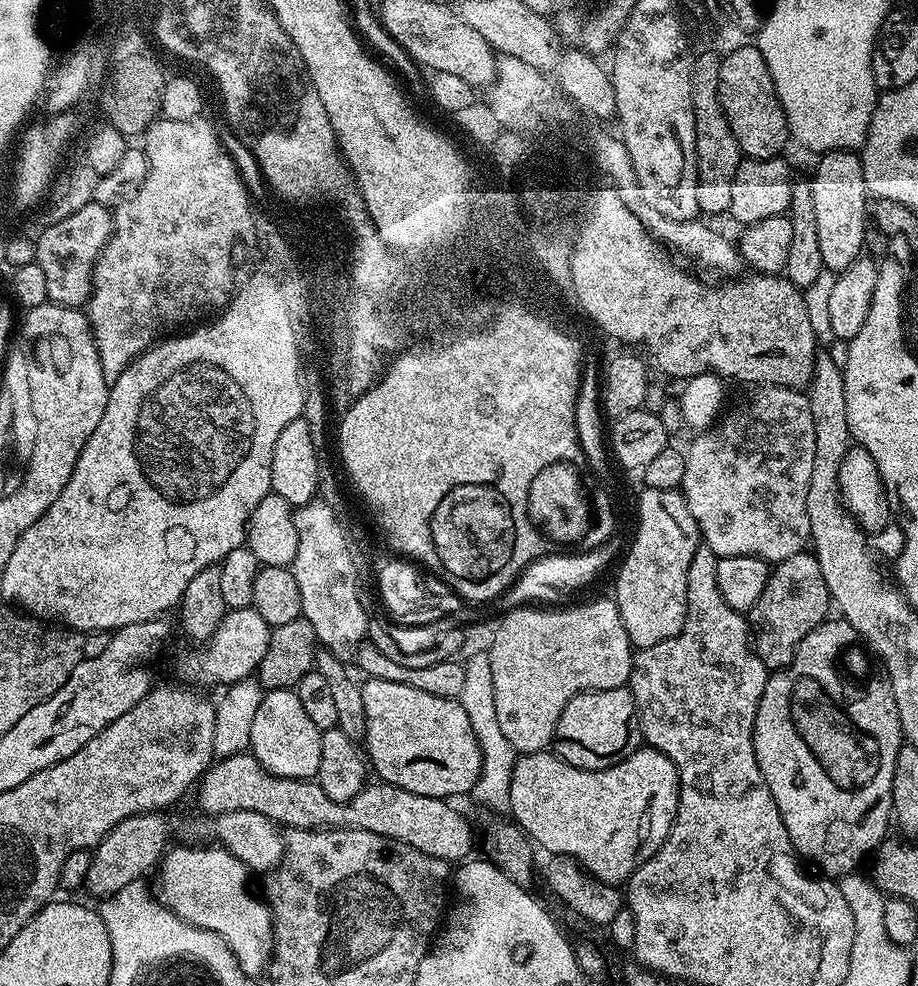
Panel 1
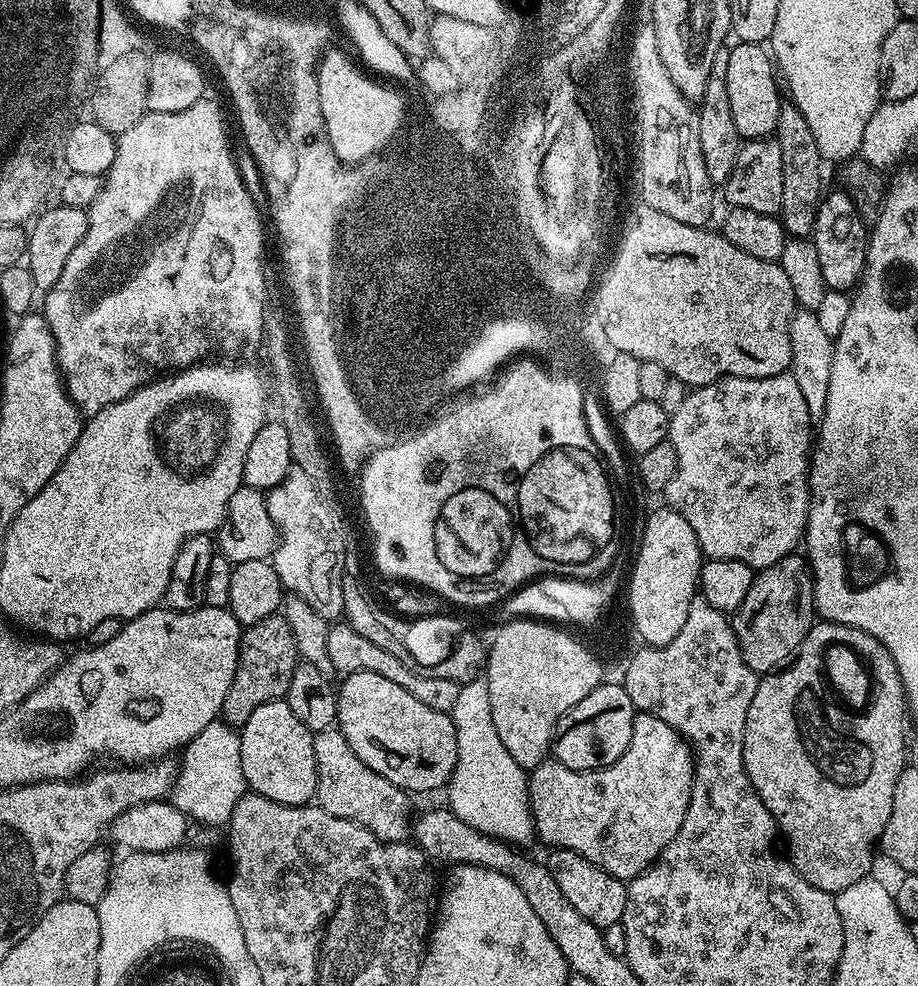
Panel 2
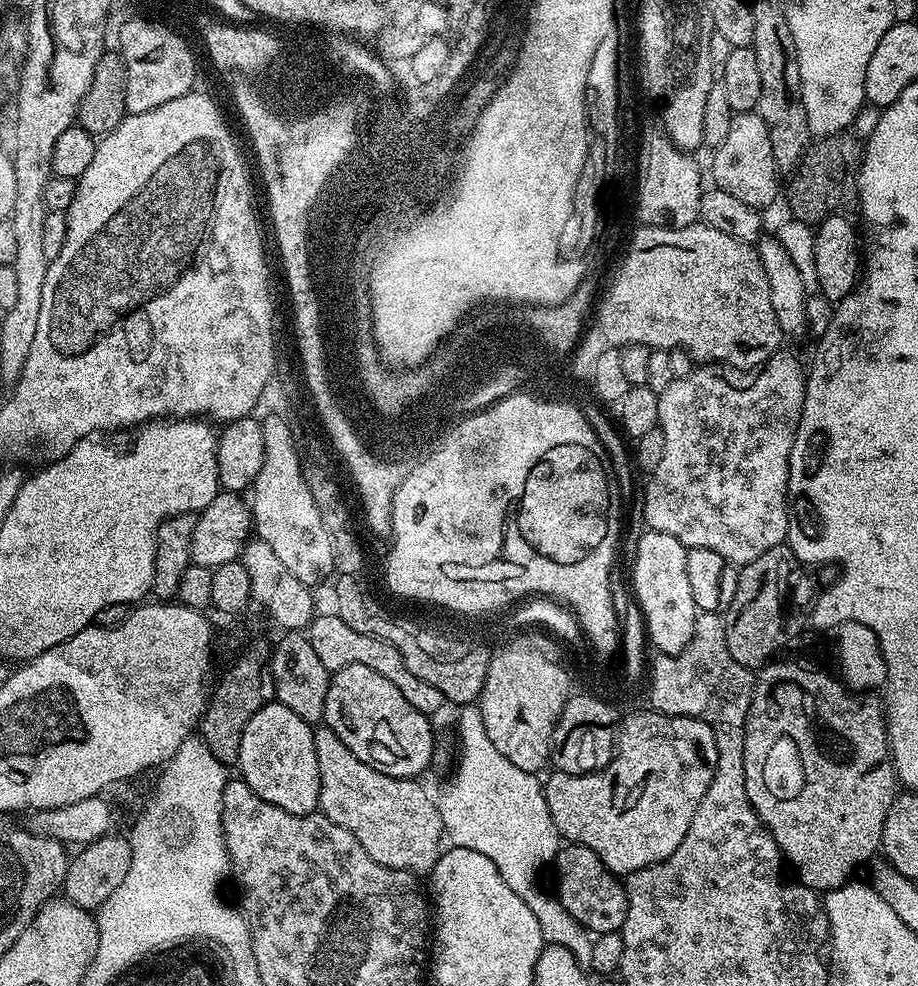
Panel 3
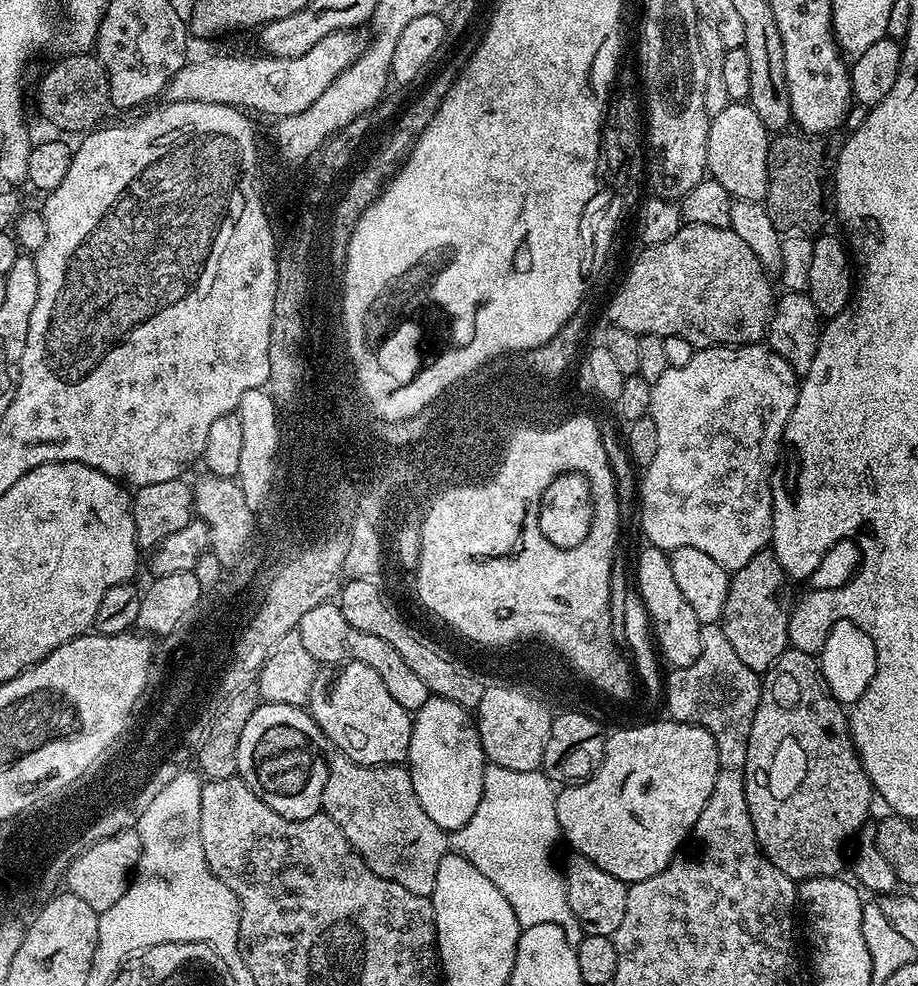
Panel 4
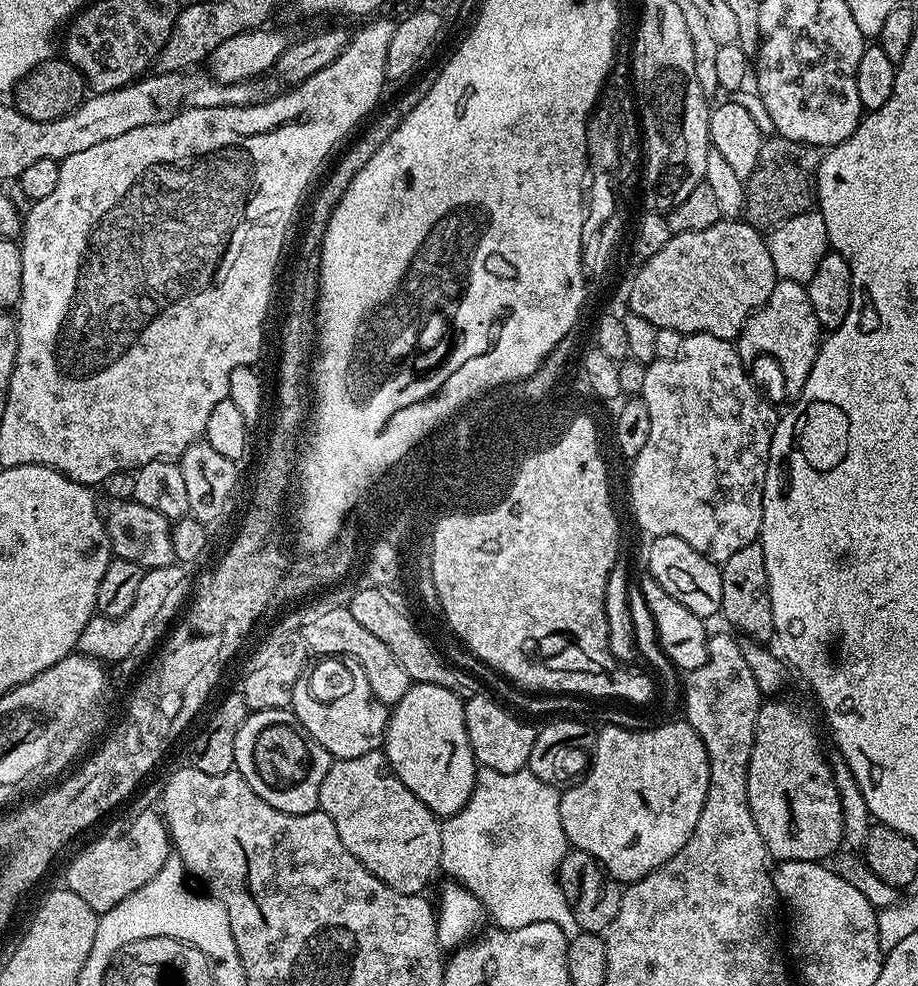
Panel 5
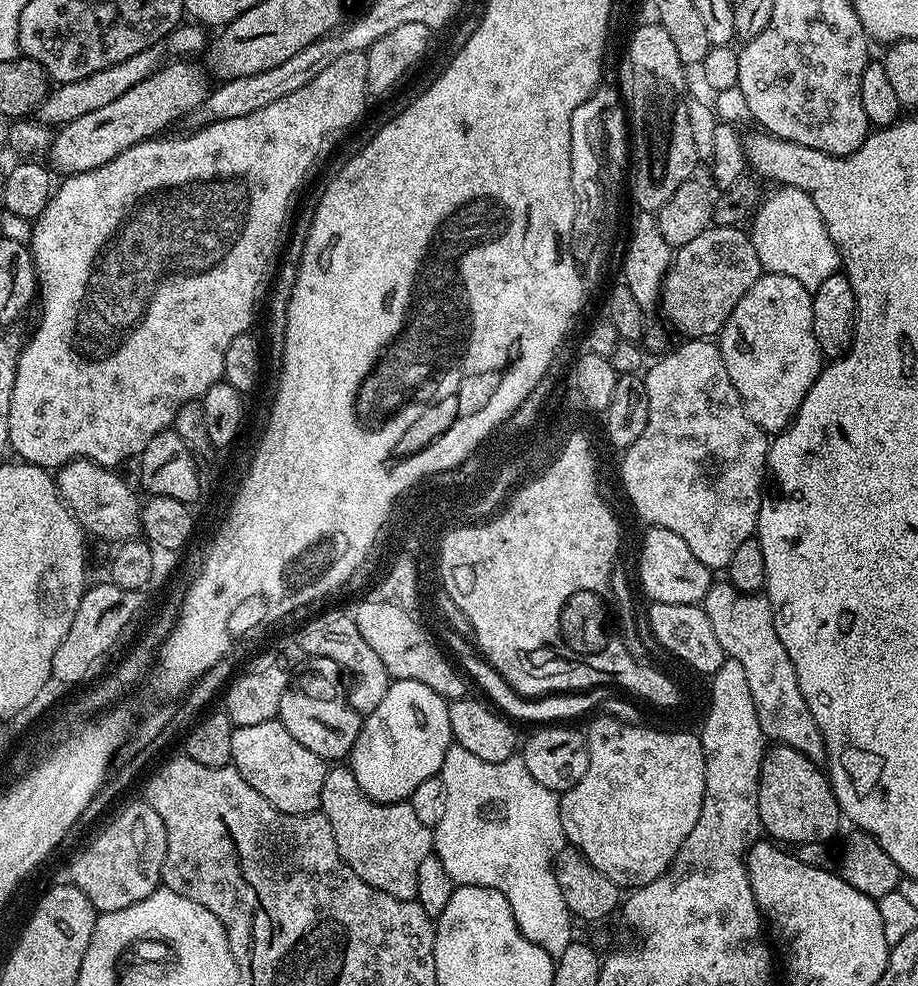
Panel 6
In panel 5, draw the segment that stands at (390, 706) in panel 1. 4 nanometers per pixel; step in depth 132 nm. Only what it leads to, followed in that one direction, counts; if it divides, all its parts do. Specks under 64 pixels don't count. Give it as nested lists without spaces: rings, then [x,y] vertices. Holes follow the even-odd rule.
[[[358,663],[351,665],[348,672],[348,688],[332,688],[332,680],[328,676],[319,676],[309,671],[300,676],[294,686],[292,713],[298,722],[308,731],[310,738],[318,742],[333,758],[345,760],[358,758],[367,752],[377,751],[384,743],[384,731],[388,729],[389,705],[384,704],[370,690],[370,682],[366,682],[366,674]]]

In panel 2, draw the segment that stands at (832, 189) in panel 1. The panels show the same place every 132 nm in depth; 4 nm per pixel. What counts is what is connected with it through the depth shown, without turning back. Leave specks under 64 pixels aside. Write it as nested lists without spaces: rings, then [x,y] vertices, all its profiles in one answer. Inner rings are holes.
[[[837,190],[821,199],[810,239],[818,250],[822,278],[826,278],[826,286],[831,291],[848,292],[859,285],[860,277],[864,275],[864,265],[868,263],[869,235],[861,209],[847,192]]]

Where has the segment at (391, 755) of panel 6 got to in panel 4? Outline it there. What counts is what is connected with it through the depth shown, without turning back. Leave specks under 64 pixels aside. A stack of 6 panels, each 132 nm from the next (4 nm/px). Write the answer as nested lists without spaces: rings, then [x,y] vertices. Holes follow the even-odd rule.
[[[429,695],[428,701],[412,716],[410,750],[406,767],[414,782],[414,794],[418,794],[418,802],[422,802],[422,810],[426,810],[426,815],[445,834],[454,833],[462,826],[466,826],[466,822],[474,818],[474,810],[478,810],[478,802],[482,802],[486,767],[482,742],[476,729],[473,713],[469,709],[458,706],[458,702],[450,702],[441,696]]]

